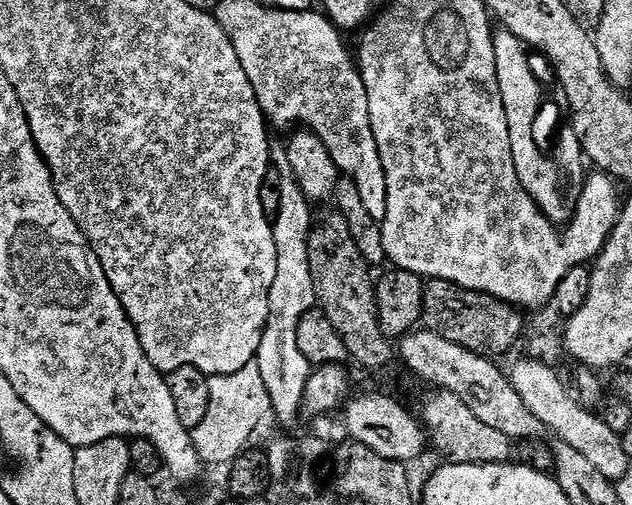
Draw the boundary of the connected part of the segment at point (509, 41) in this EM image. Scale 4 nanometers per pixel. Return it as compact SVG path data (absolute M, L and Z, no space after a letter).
M501 27L494 32L493 50L495 51L495 67L497 68L497 78L499 79L499 91L503 95L503 111L507 111L507 127L511 135L511 159L515 159L515 175L519 175L519 183L535 199L535 203L545 213L545 218L552 221L554 225L561 227L570 220L571 209L565 206L565 173L541 150L541 145L537 142L537 133L533 128L537 125L537 120L541 117L541 104L545 101L545 89L541 86L541 81L537 78L537 73L533 70L533 65L529 62L530 50L511 31Z

